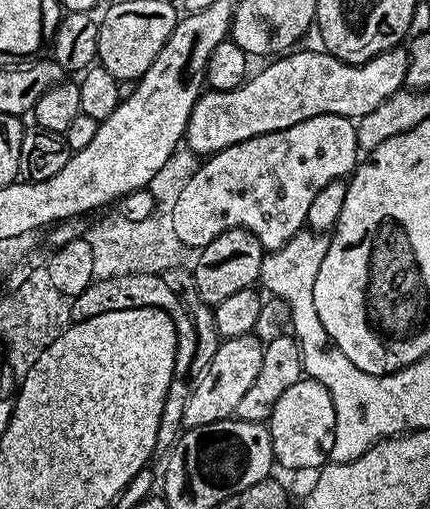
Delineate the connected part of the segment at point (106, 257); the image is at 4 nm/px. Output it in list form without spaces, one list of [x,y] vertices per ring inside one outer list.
[[[152,213],[143,221],[127,221],[123,218],[115,219],[111,223],[105,217],[89,231],[84,238],[91,248],[91,265],[94,279],[106,279],[107,277],[125,276],[127,273],[151,273],[152,275],[166,274],[177,271],[185,266],[192,269],[196,265],[197,256],[192,248],[177,242],[173,231],[172,222],[159,221],[160,214]]]

